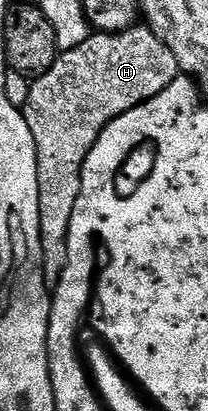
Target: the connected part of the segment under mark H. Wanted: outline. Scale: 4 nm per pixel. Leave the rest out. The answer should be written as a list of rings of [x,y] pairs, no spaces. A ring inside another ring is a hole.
[[[146,26],[127,28],[123,32],[100,32],[91,34],[75,49],[59,52],[53,66],[44,76],[34,77],[27,101],[21,104],[25,122],[35,143],[37,162],[37,186],[39,187],[39,241],[53,247],[55,269],[62,269],[67,261],[67,239],[69,222],[73,218],[73,206],[81,194],[81,170],[89,150],[97,142],[101,130],[109,126],[121,114],[141,106],[149,98],[161,94],[165,86],[180,75],[177,58],[163,41],[155,37],[154,31]]]

